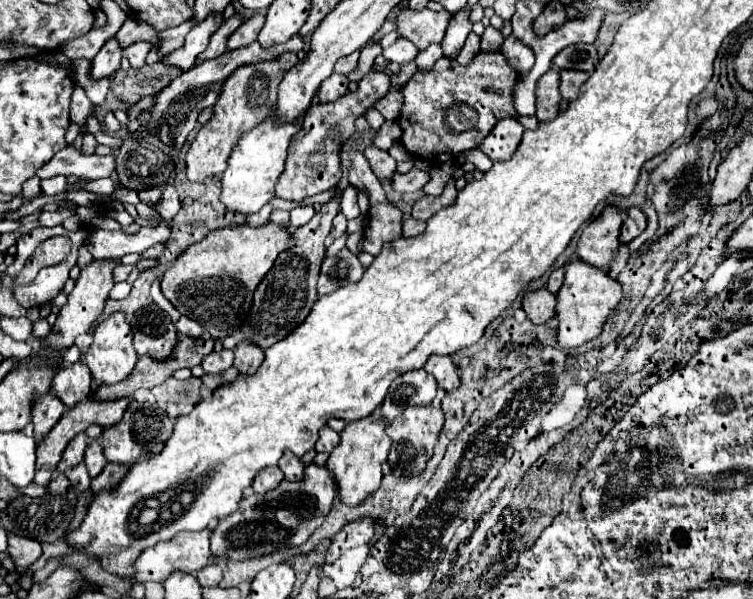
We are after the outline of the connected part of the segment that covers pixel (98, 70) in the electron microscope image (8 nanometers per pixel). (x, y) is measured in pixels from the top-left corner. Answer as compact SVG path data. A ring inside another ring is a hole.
M112 38L112 40L108 40L108 42L102 46L102 50L92 58L90 78L92 78L92 80L100 80L100 78L112 76L112 74L120 68L120 60L122 60L122 48L120 48L118 42Z

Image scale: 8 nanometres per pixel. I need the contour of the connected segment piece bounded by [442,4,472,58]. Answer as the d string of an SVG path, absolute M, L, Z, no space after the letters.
M466 4L462 10L458 10L458 14L454 14L450 18L450 26L446 30L446 38L442 40L442 50L446 58L456 58L466 36L472 30L472 22L470 22L470 6Z

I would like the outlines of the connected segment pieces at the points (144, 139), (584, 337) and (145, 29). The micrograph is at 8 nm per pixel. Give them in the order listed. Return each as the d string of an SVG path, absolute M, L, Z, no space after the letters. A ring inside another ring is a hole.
M294 36L288 42L276 44L268 50L262 50L262 46L258 42L254 42L250 46L238 48L234 52L222 54L220 58L200 62L194 68L176 76L168 86L164 86L154 96L154 106L148 110L150 120L142 126L142 130L136 130L134 134L130 134L130 138L124 140L122 146L116 150L116 170L114 172L118 174L120 186L126 190L134 190L134 192L164 186L170 180L172 168L176 166L176 160L180 156L180 150L182 150L188 134L196 126L198 114L206 106L212 106L218 100L224 80L238 66L248 66L248 64L256 64L262 60L274 60L282 52L300 52L302 48L304 48L304 42L300 36Z
M574 258L566 266L564 284L556 294L556 318L558 318L558 342L562 348L578 348L584 342L596 338L602 332L602 324L614 312L616 304L622 300L622 286L618 280L610 278L604 268L590 266L580 258Z
M126 18L126 22L120 26L120 30L126 30L126 34L130 34L132 42L146 40L150 44L156 44L156 30L150 28L146 22L138 22L136 18Z

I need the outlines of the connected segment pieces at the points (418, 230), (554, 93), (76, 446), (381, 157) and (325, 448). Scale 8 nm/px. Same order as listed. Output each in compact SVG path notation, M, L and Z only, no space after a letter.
M408 218L402 224L402 236L406 236L406 238L422 234L424 230L426 230L426 222L420 222L420 220L414 220L414 218Z
M548 70L536 86L536 118L550 120L558 114L560 104L560 74L556 70Z
M76 434L72 438L72 442L66 446L66 450L62 452L62 462L58 462L58 472L66 472L70 470L72 466L80 464L84 460L84 452L86 452L86 446L88 446L88 438L86 434Z
M368 146L364 150L364 156L370 162L372 172L380 178L380 180L390 180L392 174L396 172L396 160L386 152L386 150L378 150L376 146Z
M324 426L318 434L320 434L320 438L318 438L318 442L316 442L316 452L326 452L326 454L330 454L330 452L338 446L338 442L340 442L338 432L334 432L330 426Z

